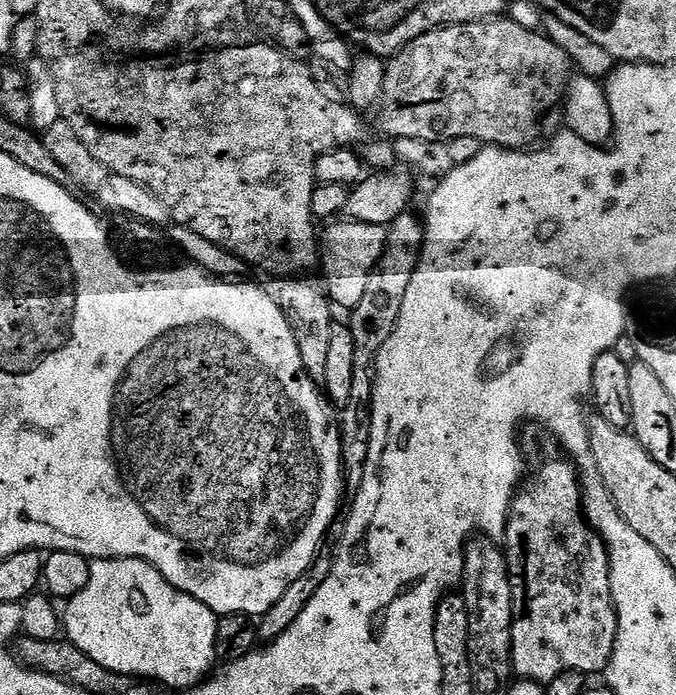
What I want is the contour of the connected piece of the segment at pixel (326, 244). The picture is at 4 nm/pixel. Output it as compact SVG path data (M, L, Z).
M340 218L332 223L336 222L337 224L330 225L322 232L322 268L324 264L322 284L328 293L329 301L337 309L351 310L358 306L362 293L366 290L366 281L369 280L374 266L382 258L388 229L347 218Z

